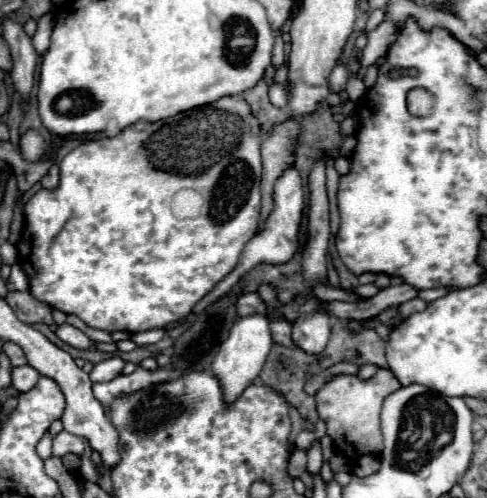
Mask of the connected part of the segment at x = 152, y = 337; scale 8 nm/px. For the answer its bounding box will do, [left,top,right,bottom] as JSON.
[131,328,166,346]

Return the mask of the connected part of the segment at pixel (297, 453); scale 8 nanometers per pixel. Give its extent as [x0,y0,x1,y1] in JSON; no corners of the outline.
[288,448,306,478]

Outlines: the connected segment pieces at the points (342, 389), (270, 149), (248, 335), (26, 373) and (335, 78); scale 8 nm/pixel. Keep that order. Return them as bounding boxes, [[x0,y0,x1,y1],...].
[[316,368,400,460],[258,120,298,228],[212,314,272,402],[12,366,40,392],[328,66,346,92]]

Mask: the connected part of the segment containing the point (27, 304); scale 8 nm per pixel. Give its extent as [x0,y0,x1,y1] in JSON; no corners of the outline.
[6,290,52,324]

